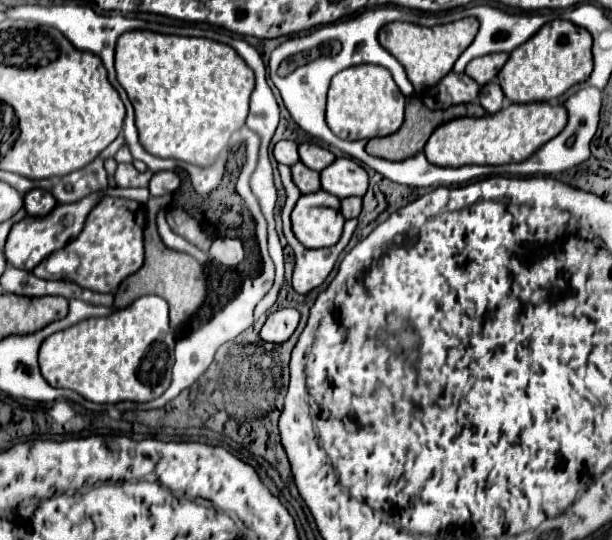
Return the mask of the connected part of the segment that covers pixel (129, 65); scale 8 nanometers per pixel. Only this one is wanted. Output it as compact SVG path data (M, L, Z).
M150 30L124 32L118 38L116 76L134 112L140 144L160 158L210 166L228 138L244 126L254 72L234 48L208 40L166 36Z

